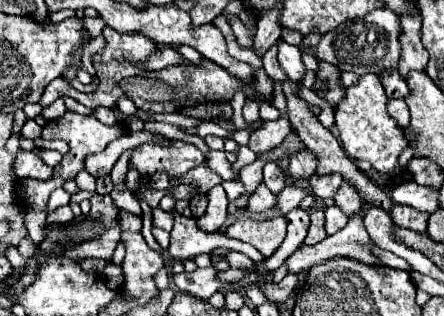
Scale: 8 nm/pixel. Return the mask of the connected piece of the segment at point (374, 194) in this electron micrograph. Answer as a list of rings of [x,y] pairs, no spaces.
[[[286,81],[286,83],[282,83],[282,87],[284,87],[284,93],[286,93],[286,97],[288,97],[288,117],[290,117],[290,123],[292,123],[292,127],[296,127],[300,141],[318,157],[318,173],[320,173],[320,175],[340,173],[348,183],[352,183],[352,185],[356,187],[356,191],[360,193],[360,197],[362,197],[364,203],[374,205],[374,207],[380,207],[380,209],[384,209],[386,213],[390,213],[390,211],[392,211],[392,205],[394,205],[392,199],[390,199],[390,195],[386,195],[380,187],[376,187],[376,185],[354,165],[354,161],[348,159],[348,155],[344,153],[342,145],[336,141],[336,137],[334,137],[326,127],[320,125],[318,117],[314,117],[314,115],[310,113],[308,103],[296,97],[296,87],[298,87],[298,83]]]

